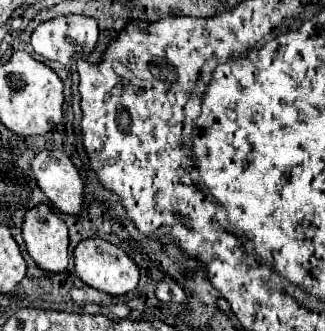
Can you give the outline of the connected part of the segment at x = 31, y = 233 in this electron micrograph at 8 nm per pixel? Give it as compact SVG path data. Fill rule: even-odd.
M36 205L24 215L22 239L34 263L48 273L62 273L68 265L68 227L48 207Z

